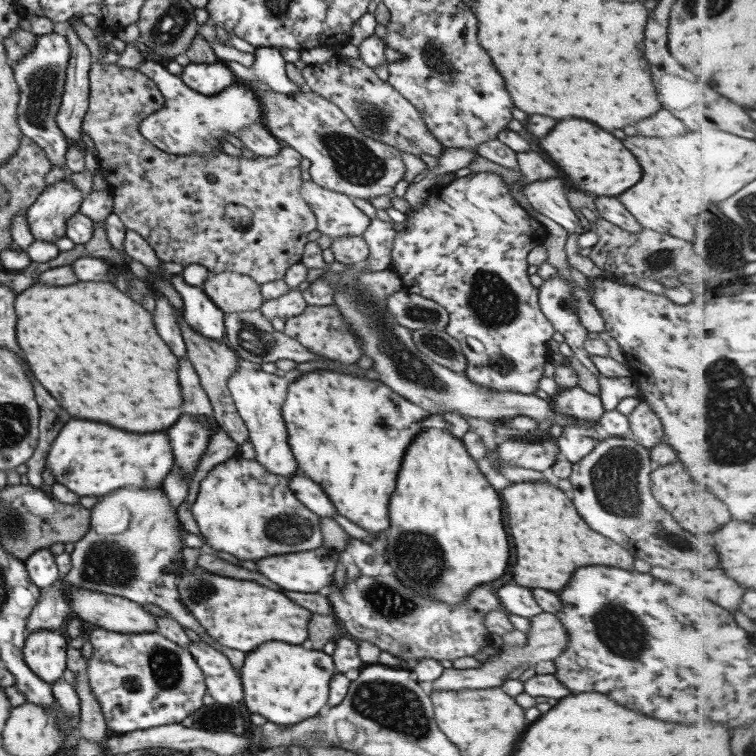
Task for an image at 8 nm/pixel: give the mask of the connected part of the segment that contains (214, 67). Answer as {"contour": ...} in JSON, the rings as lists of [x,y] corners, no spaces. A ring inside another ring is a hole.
{"contour":[[[223,62],[213,64],[189,63],[178,76],[191,90],[211,96],[235,82],[234,74]]]}

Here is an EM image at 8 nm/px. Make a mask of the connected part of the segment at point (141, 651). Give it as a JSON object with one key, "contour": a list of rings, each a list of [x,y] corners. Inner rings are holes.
{"contour":[[[97,628],[89,632],[88,643],[92,646],[92,652],[87,660],[85,673],[110,734],[120,735],[155,726],[179,724],[183,718],[196,715],[197,710],[204,706],[201,703],[201,698],[206,693],[203,673],[185,647],[171,642],[162,633],[118,633]]]}

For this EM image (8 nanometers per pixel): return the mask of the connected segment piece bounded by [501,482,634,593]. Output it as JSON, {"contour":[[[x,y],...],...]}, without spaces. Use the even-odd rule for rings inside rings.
{"contour":[[[509,482],[501,491],[501,498],[515,548],[515,564],[511,572],[517,586],[543,588],[557,593],[565,586],[571,572],[579,566],[603,564],[632,570],[633,555],[609,538],[589,530],[575,512],[571,499],[557,487],[542,482]]]}

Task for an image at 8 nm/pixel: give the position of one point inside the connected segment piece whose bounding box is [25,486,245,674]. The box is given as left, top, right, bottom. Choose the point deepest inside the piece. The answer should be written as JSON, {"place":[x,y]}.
{"place":[131,549]}

